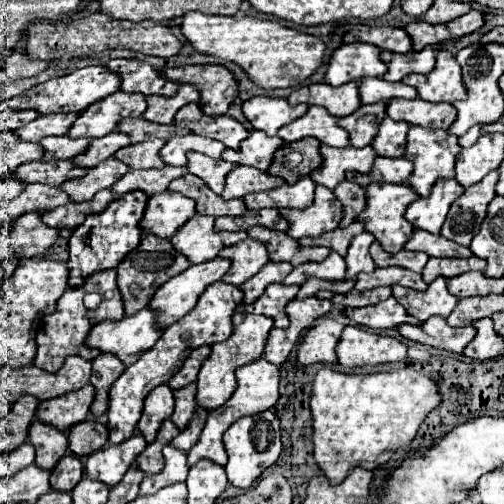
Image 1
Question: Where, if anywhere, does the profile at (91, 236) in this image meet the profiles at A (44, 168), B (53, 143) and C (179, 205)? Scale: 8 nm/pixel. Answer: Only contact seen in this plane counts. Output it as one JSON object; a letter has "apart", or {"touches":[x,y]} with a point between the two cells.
{"A":"apart","B":"apart","C":{"touches":[142,216]}}

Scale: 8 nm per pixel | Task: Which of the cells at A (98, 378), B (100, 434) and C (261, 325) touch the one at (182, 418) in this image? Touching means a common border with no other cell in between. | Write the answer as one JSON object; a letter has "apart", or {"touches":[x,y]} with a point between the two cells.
{"A":"apart","B":"apart","C":{"touches":[195,393]}}

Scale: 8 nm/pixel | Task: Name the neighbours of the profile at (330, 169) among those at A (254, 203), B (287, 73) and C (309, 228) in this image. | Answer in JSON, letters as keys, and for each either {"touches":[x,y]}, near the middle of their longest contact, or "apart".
{"A":{"touches":[313,180]},"B":"apart","C":{"touches":[325,186]}}

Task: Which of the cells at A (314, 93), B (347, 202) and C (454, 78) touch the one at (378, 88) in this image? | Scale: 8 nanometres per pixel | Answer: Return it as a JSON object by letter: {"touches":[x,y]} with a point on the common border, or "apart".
{"A":{"touches":[358,93]},"B":"apart","C":{"touches":[411,86]}}

